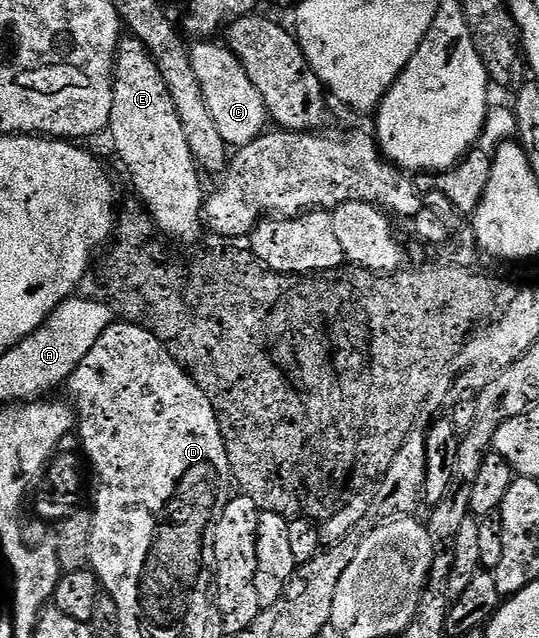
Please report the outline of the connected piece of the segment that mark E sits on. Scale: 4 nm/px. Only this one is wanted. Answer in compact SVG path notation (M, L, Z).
M125 39L120 42L113 66L113 102L107 133L113 136L113 149L125 164L133 180L134 191L149 208L152 223L164 236L180 236L184 243L195 240L201 229L203 231L203 206L207 198L204 192L201 194L201 177L197 174L199 163L193 157L187 135L183 135L183 123L179 123L177 108L167 91L167 83L142 41Z

